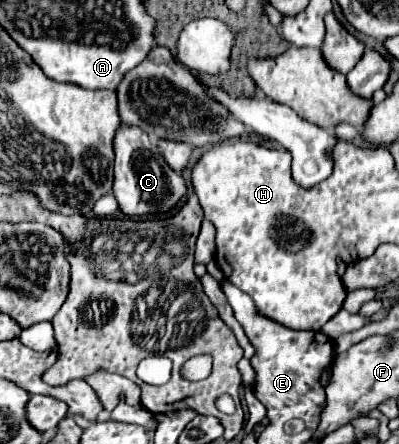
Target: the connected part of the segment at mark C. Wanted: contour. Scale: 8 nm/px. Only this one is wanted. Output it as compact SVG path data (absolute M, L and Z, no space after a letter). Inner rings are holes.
M127 125L119 127L119 135L115 135L115 181L113 181L113 195L117 199L119 211L131 219L167 213L185 197L185 193L187 193L185 179L165 163L161 153L153 153L153 145L147 133L139 131L139 127Z

